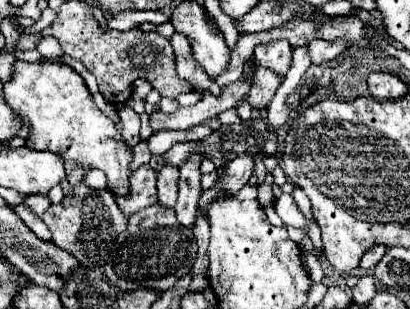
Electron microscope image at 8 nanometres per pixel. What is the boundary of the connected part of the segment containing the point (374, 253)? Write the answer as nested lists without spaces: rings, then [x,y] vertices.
[[[372,246],[372,248],[362,256],[362,260],[360,260],[360,268],[362,268],[364,272],[372,270],[372,268],[380,262],[380,258],[382,258],[384,252],[386,252],[384,246]]]

